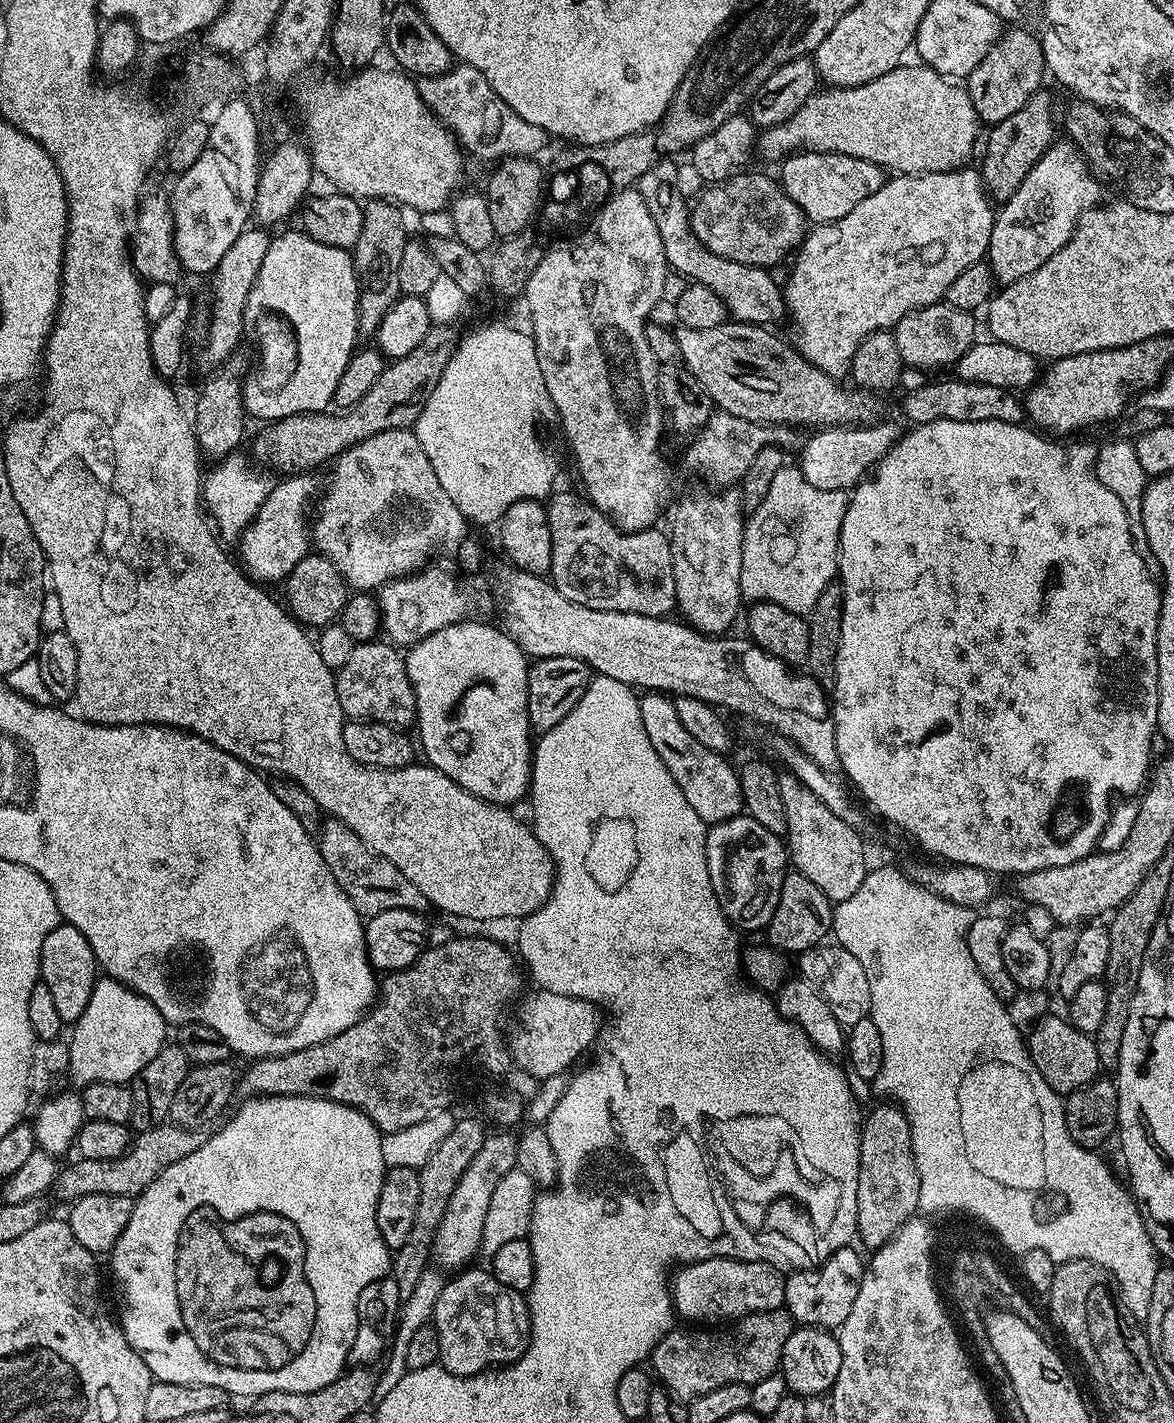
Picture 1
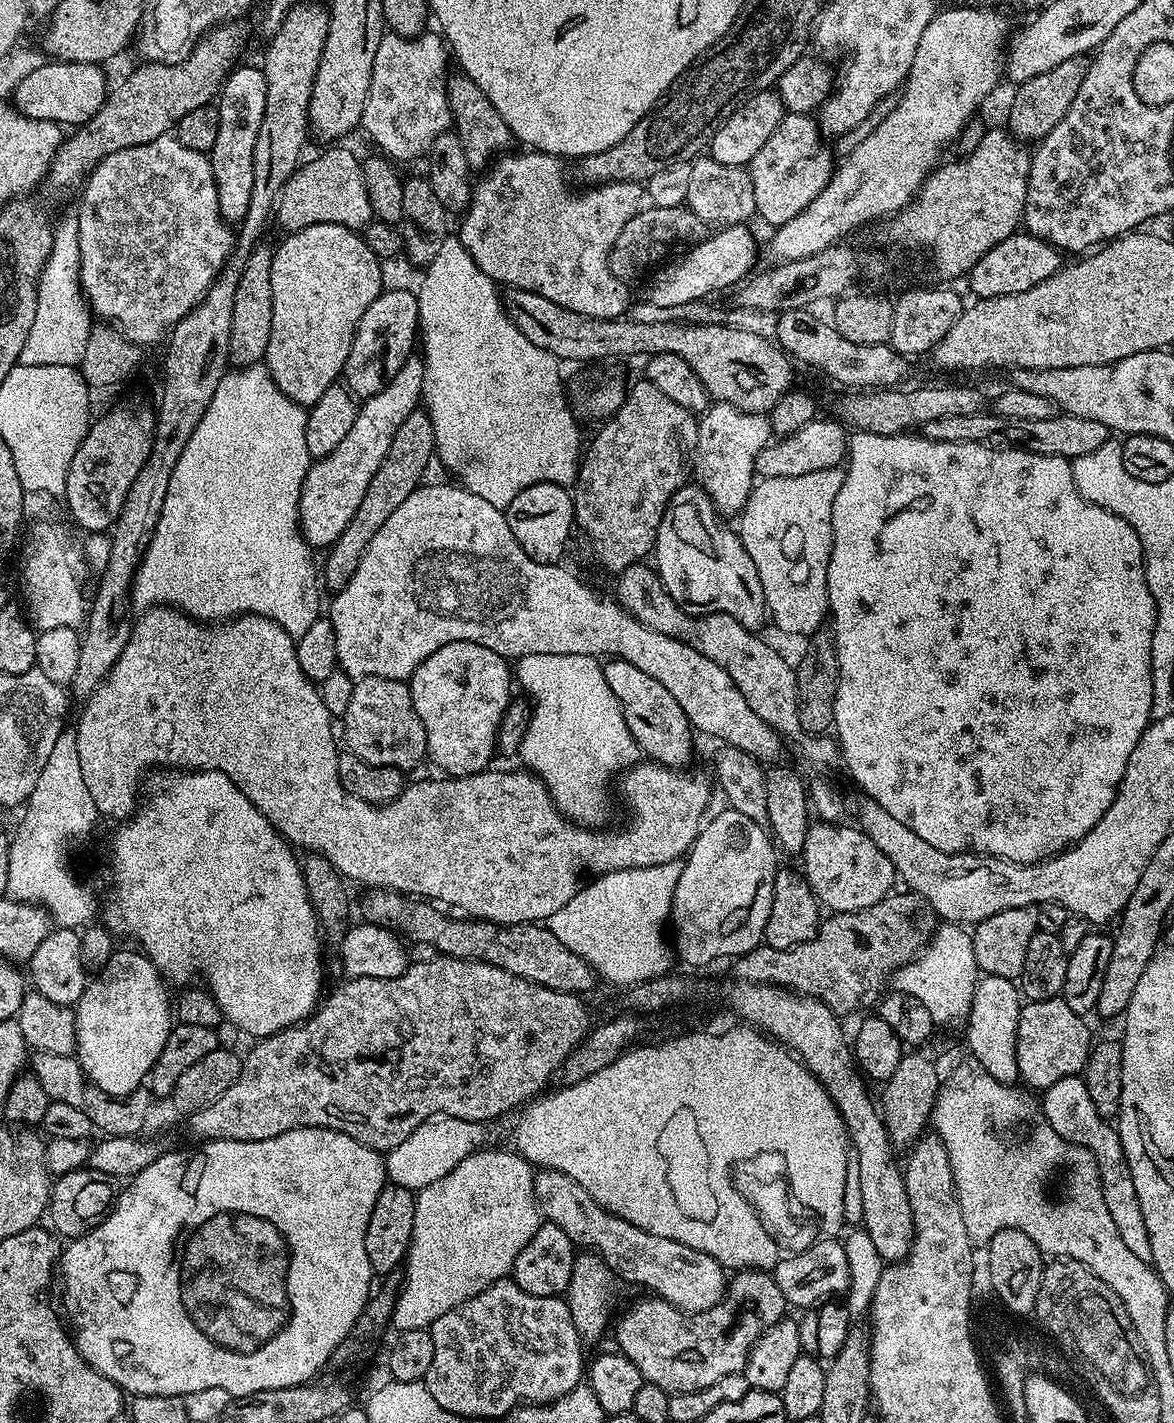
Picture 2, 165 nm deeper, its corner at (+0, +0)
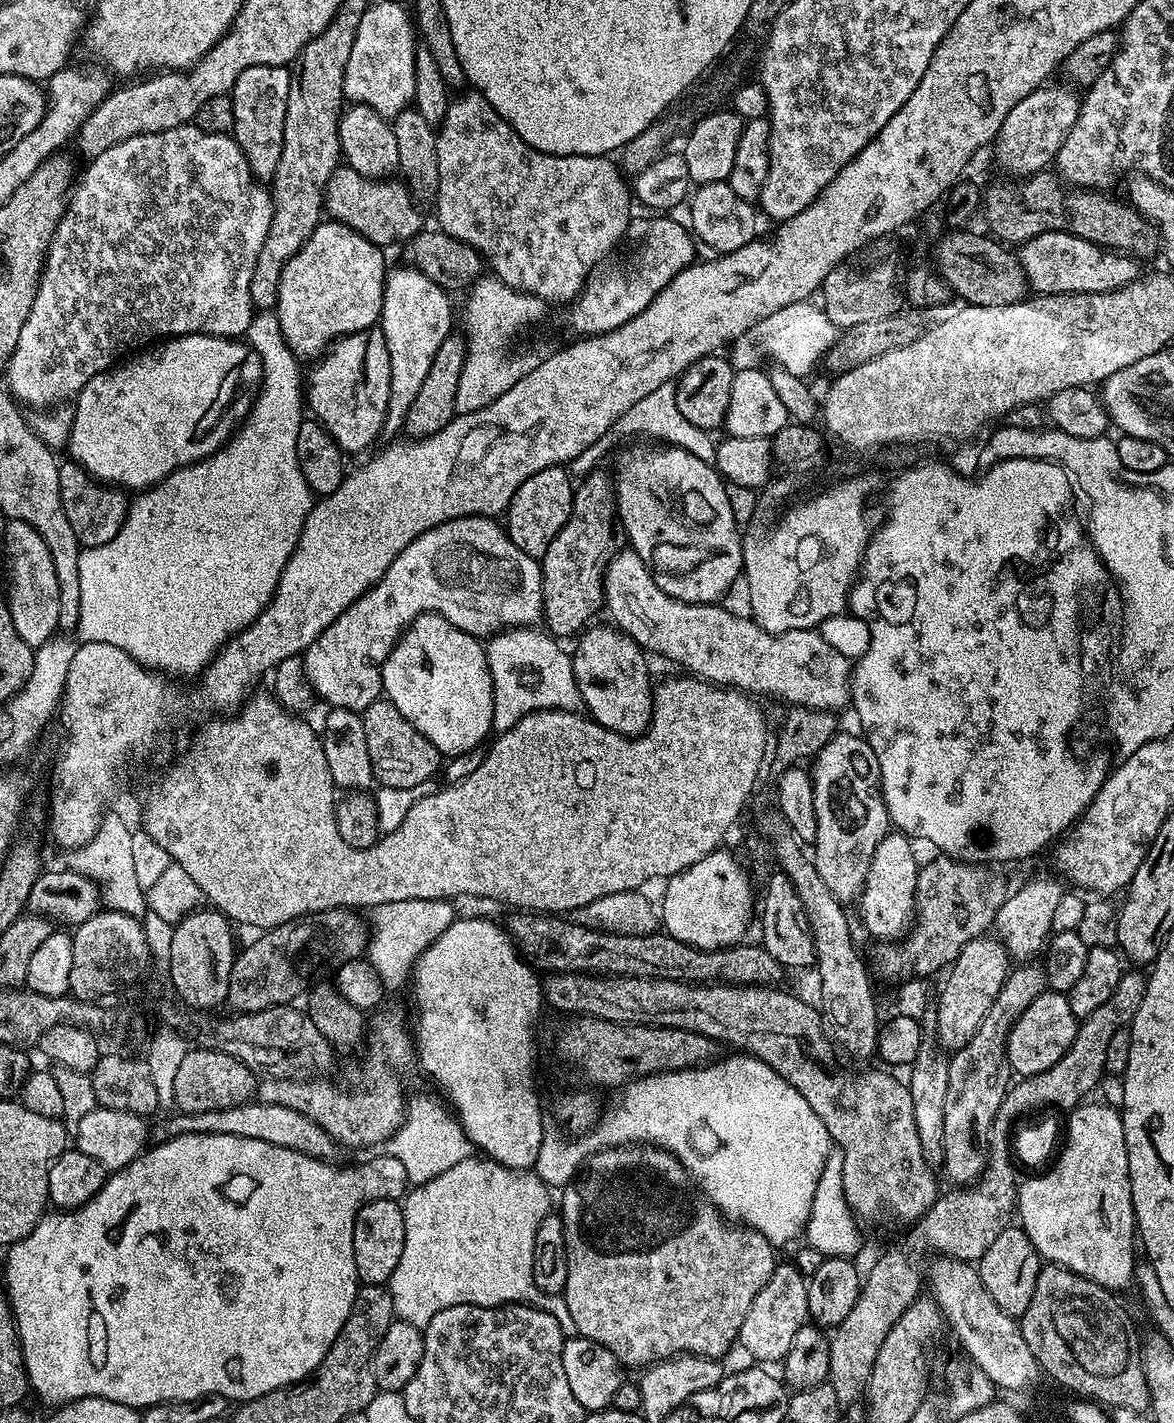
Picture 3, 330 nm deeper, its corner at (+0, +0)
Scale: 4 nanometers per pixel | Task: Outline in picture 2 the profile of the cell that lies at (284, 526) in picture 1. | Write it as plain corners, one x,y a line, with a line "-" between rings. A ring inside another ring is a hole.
413,354
386,387
359,405
354,426
350,426
339,446
329,456
319,457
308,468
300,495
300,533
309,548
331,548
342,530
350,526
354,514
358,514
362,506
362,498
366,498
370,478
378,474
378,466
382,466
382,458
386,458
386,450
390,450
390,442
394,434
398,434
398,426
421,407
423,395
424,361

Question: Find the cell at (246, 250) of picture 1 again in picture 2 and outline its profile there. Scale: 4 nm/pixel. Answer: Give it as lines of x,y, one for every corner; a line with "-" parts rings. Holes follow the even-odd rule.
328,146
321,156
301,163
300,167
280,191
274,209
274,220
281,224
285,233
306,230
306,226
333,224
353,230
363,230
374,217
370,198
366,194
366,182
361,157
356,157
344,146

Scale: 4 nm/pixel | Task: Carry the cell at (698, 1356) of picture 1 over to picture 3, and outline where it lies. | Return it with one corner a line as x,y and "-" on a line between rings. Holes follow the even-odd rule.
621,1144
618,1148
601,1148
588,1157
571,1182
563,1185
562,1192
564,1197
561,1200
559,1197
558,1215
564,1227
568,1255
568,1277
562,1295
566,1310
570,1310
579,1335
606,1346
606,1350
610,1350
610,1354
614,1354
614,1358
618,1358
621,1365
628,1370
643,1370
650,1364
670,1360
681,1354
724,1358
732,1344
734,1348
740,1338
742,1322
746,1322
746,1314
750,1311
754,1298
758,1298
758,1290
762,1290
762,1286
766,1286
766,1282
770,1282
770,1278
776,1273
777,1249
762,1234
723,1216
703,1191
694,1186
690,1173
673,1152
657,1148
655,1144

